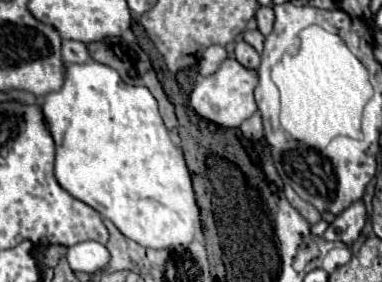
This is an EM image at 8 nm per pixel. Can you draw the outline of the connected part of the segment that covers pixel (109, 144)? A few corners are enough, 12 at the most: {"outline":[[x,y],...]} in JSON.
{"outline":[[70,64],[56,180],[144,248],[200,208],[146,86]]}

